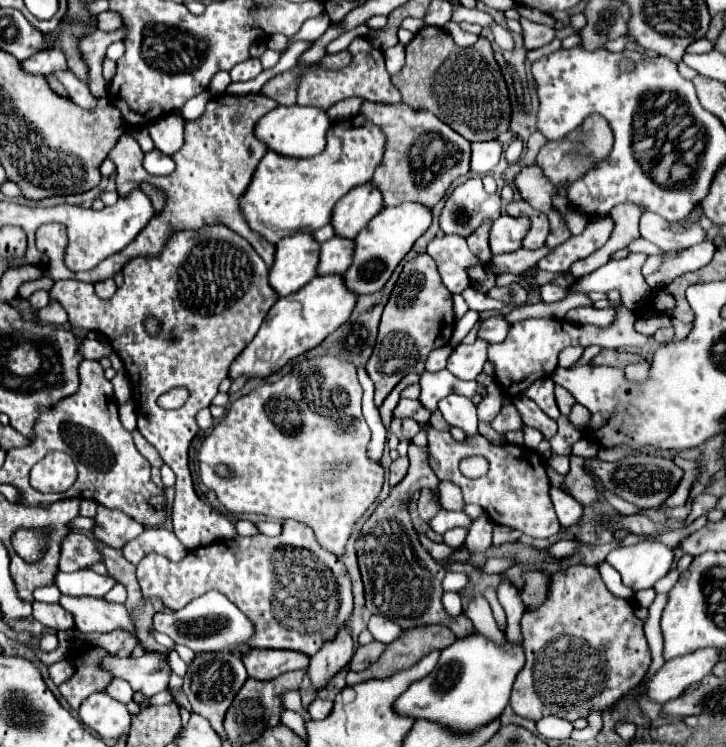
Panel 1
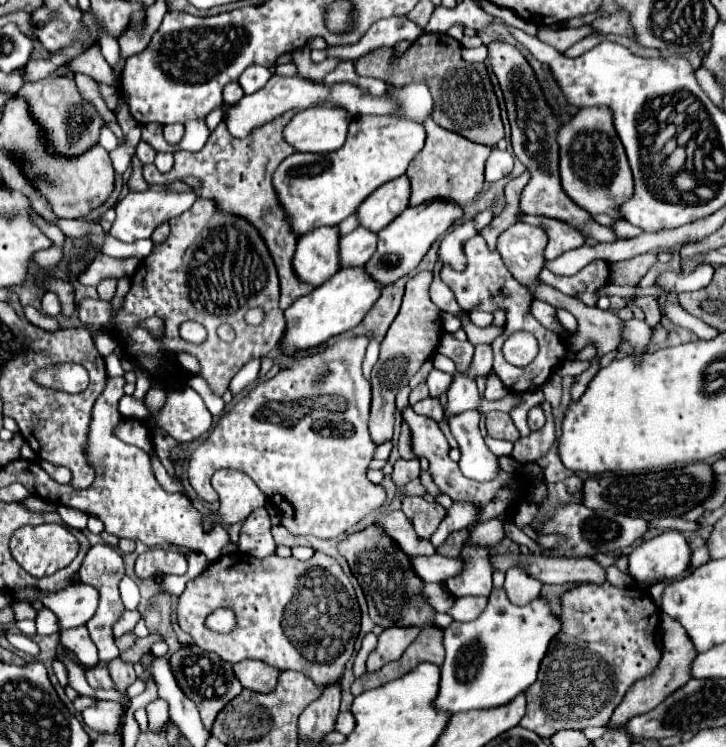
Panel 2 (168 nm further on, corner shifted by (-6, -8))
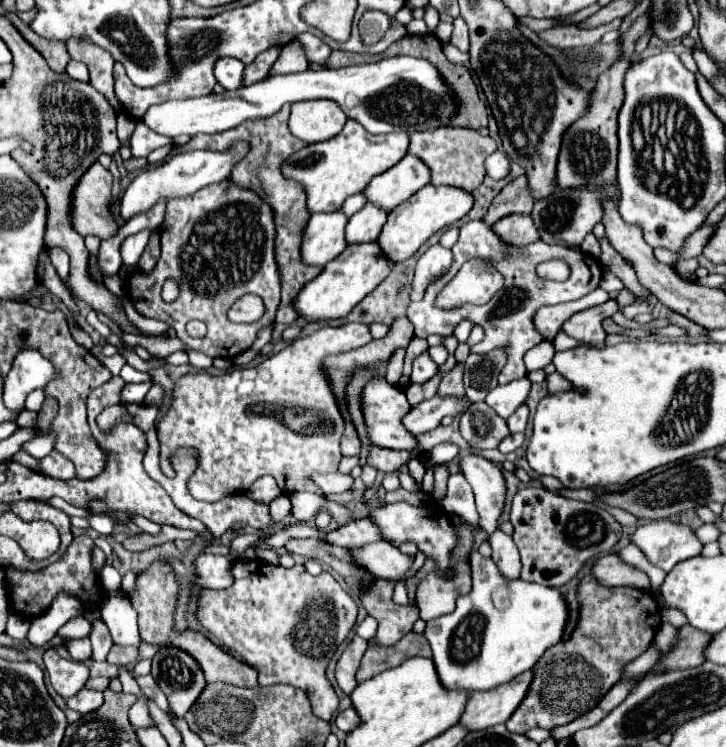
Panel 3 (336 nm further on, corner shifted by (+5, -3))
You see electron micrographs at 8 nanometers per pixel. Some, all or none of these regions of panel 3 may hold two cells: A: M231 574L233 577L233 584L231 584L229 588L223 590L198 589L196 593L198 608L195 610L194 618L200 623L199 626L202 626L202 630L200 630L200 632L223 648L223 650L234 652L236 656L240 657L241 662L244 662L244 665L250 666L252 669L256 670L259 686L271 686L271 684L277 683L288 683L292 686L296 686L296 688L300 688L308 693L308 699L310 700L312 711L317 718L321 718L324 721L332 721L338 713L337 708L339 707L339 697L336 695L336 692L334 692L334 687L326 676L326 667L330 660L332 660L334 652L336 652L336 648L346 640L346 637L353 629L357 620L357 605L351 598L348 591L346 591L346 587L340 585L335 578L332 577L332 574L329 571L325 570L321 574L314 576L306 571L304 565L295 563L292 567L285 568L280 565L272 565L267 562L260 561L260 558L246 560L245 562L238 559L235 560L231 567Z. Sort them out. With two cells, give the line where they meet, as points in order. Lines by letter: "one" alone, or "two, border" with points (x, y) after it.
A: one

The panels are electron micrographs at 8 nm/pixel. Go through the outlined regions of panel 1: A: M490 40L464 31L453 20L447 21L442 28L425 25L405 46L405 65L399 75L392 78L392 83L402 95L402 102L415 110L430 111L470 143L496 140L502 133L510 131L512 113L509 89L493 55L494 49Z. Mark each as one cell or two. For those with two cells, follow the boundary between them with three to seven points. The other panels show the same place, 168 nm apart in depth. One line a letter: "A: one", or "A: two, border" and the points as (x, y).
A: two, border (441, 28), (460, 46), (470, 46), (479, 36)

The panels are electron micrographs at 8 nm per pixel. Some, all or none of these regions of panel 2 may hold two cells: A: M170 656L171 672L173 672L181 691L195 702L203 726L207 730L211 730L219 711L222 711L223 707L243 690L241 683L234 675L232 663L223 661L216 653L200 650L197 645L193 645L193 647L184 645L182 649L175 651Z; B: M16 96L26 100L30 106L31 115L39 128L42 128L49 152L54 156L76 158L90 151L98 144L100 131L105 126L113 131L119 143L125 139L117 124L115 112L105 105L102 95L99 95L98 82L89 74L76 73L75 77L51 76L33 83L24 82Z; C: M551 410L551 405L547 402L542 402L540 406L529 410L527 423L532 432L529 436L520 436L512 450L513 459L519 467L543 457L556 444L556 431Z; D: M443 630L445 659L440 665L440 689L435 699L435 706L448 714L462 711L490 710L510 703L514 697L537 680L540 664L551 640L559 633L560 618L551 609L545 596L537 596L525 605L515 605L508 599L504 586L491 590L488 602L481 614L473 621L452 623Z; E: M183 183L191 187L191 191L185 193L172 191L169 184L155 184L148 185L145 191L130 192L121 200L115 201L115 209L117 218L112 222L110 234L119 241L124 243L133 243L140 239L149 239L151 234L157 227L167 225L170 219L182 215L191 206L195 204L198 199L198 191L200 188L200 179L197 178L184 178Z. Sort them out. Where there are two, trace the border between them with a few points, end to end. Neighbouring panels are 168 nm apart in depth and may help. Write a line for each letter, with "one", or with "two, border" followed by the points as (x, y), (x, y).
A: one
B: two, border (75, 77), (76, 89), (106, 120), (108, 125)
C: two, border (539, 406), (545, 415), (545, 421), (541, 428), (532, 432)
D: one
E: one

